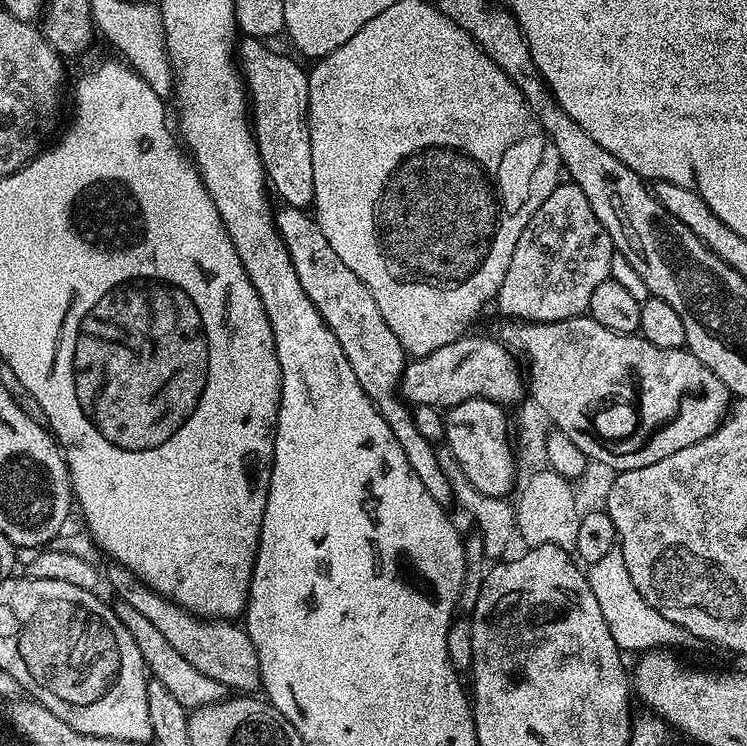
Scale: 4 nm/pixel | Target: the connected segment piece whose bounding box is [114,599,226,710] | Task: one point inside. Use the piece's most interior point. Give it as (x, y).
(194, 689)

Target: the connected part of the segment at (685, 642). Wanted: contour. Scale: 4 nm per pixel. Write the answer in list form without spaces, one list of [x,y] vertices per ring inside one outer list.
[[[619,550],[605,554],[598,562],[587,565],[586,575],[590,582],[590,590],[594,590],[594,598],[602,610],[602,618],[606,618],[606,627],[610,629],[610,635],[614,637],[614,642],[620,648],[621,653],[643,654],[649,650],[672,650],[675,649],[675,644],[681,644],[684,648],[701,647],[702,642],[697,636],[692,636],[690,630],[670,622],[670,618],[662,618],[662,614],[658,614],[658,610],[654,610],[654,606],[650,606],[646,602],[646,598],[642,598],[642,594],[638,594],[638,586],[634,586],[634,582],[630,582],[626,562]]]

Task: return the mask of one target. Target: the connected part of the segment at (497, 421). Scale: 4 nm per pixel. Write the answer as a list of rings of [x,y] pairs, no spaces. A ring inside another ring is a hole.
[[[470,398],[466,402],[458,402],[458,406],[447,409],[443,413],[444,418],[444,439],[443,443],[448,444],[452,456],[456,459],[455,467],[466,479],[472,483],[474,490],[478,490],[487,496],[509,495],[508,491],[515,489],[518,484],[516,480],[516,460],[512,457],[512,444],[508,441],[508,416],[503,407],[492,400],[482,398]]]

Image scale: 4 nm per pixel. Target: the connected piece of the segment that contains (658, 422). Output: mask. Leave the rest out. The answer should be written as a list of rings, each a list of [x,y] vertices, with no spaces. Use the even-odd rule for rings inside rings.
[[[587,314],[566,318],[565,320],[555,320],[554,322],[542,322],[541,324],[523,320],[504,322],[504,325],[500,328],[500,333],[498,333],[498,339],[504,347],[510,349],[514,354],[519,354],[522,360],[522,355],[524,355],[527,395],[529,397],[532,395],[533,402],[556,423],[553,424],[555,431],[566,434],[566,438],[570,438],[570,442],[574,442],[574,446],[578,446],[578,450],[582,450],[582,454],[587,456],[589,461],[596,463],[597,460],[602,467],[612,468],[613,473],[625,472],[626,470],[642,470],[642,466],[651,466],[653,462],[662,462],[662,458],[667,458],[670,454],[675,454],[686,446],[694,446],[702,438],[714,434],[716,427],[724,421],[724,417],[730,411],[728,387],[706,366],[702,366],[702,362],[698,362],[698,358],[694,358],[694,354],[688,351],[687,347],[663,348],[662,346],[654,346],[654,342],[646,342],[643,336],[639,334],[627,336],[621,332],[606,330],[606,326],[594,322],[592,317]],[[620,404],[624,407],[624,412],[628,416],[620,416]]]

